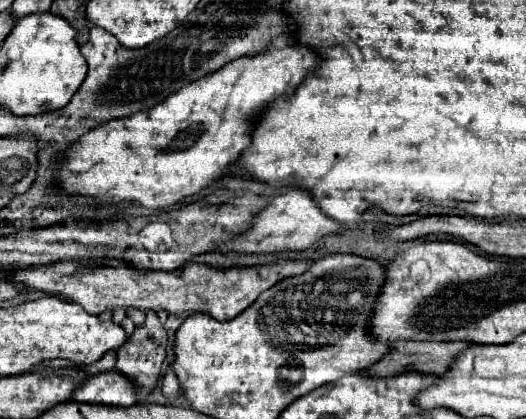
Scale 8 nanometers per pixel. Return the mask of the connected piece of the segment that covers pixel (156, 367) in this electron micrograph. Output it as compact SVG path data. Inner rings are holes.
M144 311L144 325L136 327L134 333L126 339L126 343L118 349L118 359L116 359L116 369L124 375L128 375L130 379L134 379L134 383L138 385L138 401L144 401L144 397L150 393L150 389L156 385L158 377L162 375L162 365L166 359L166 329L162 327L158 315L154 311Z

